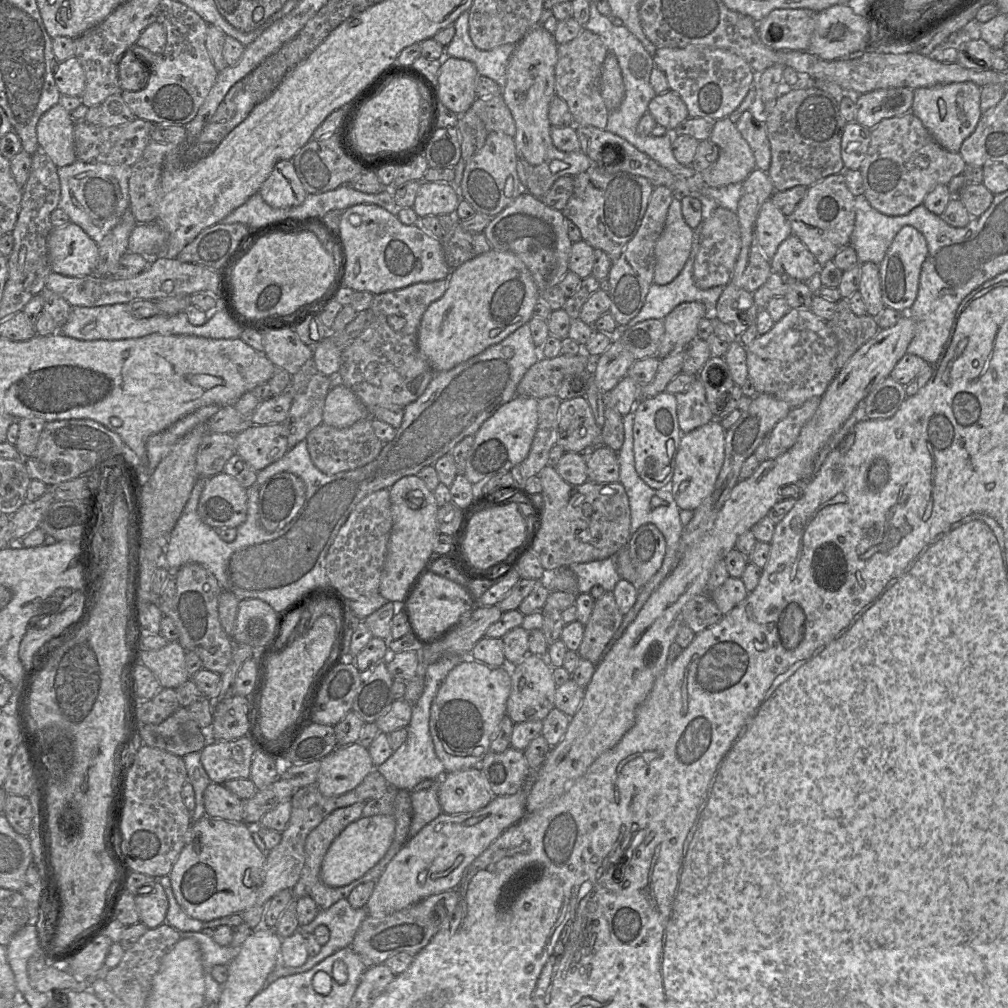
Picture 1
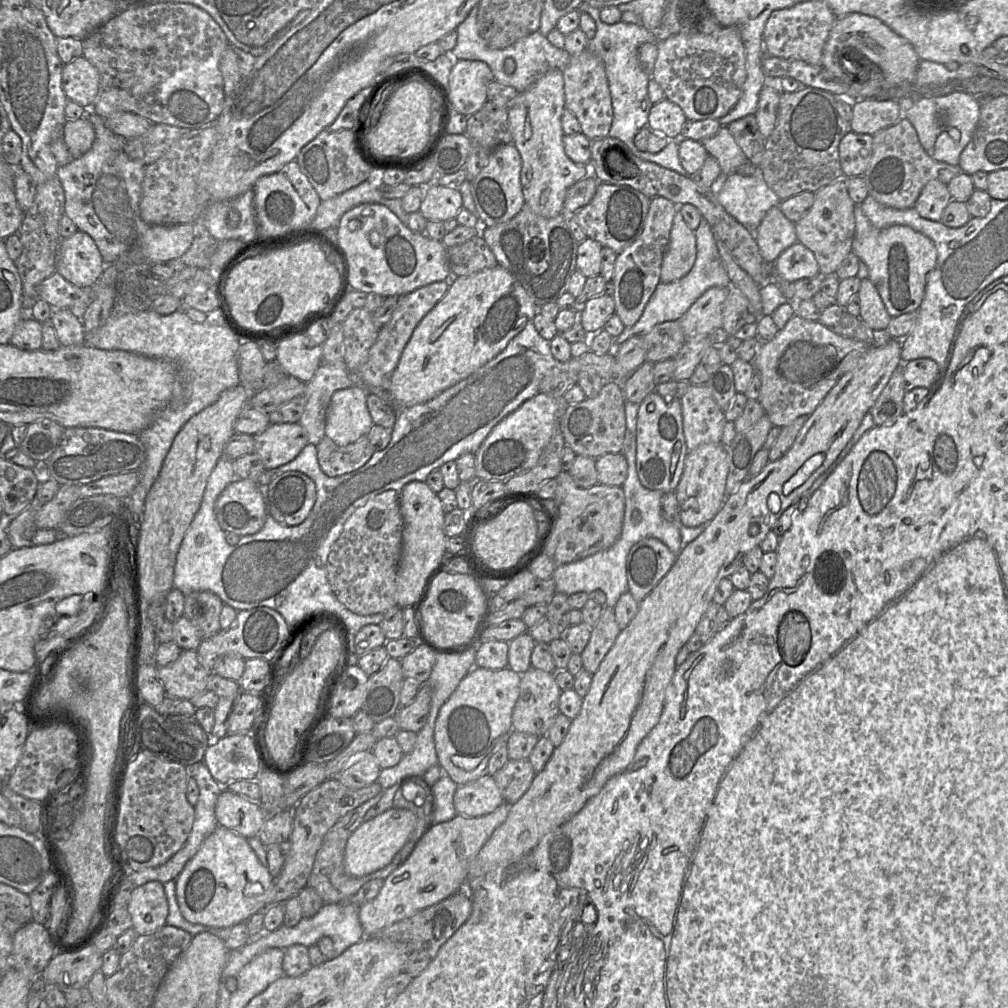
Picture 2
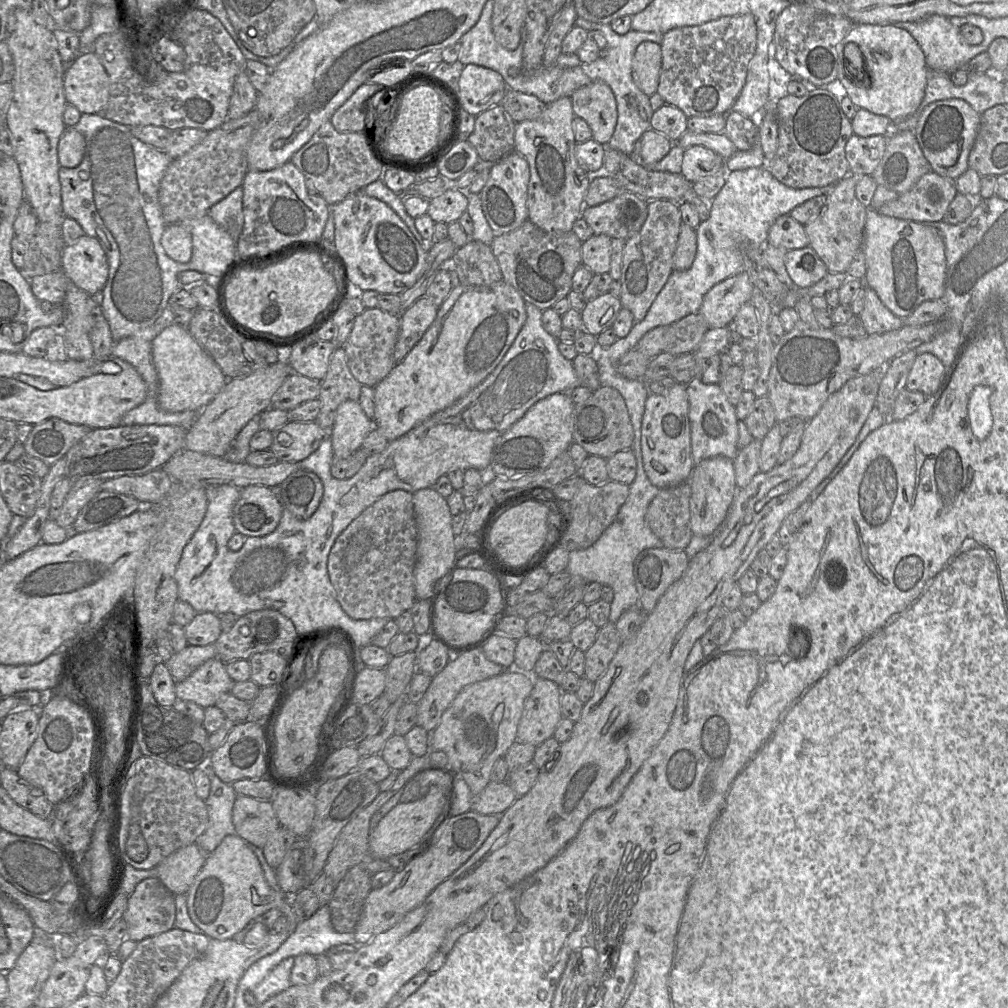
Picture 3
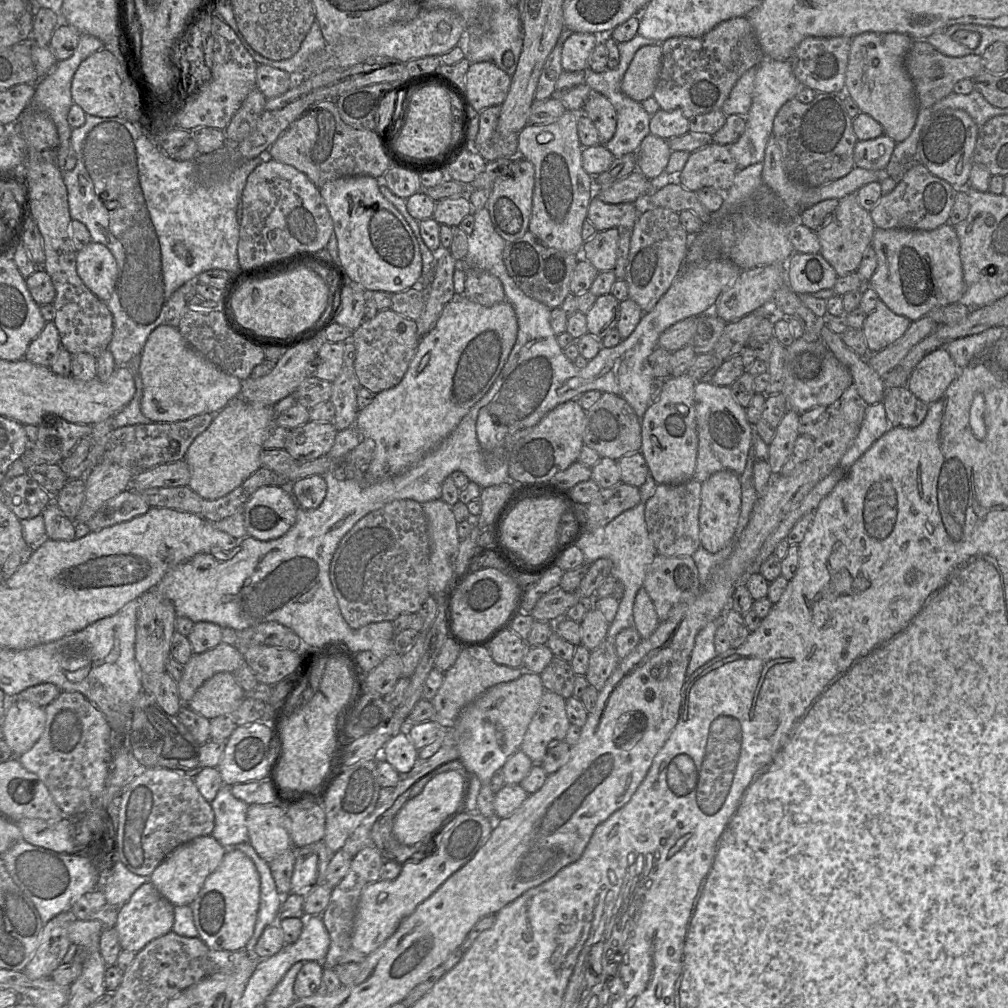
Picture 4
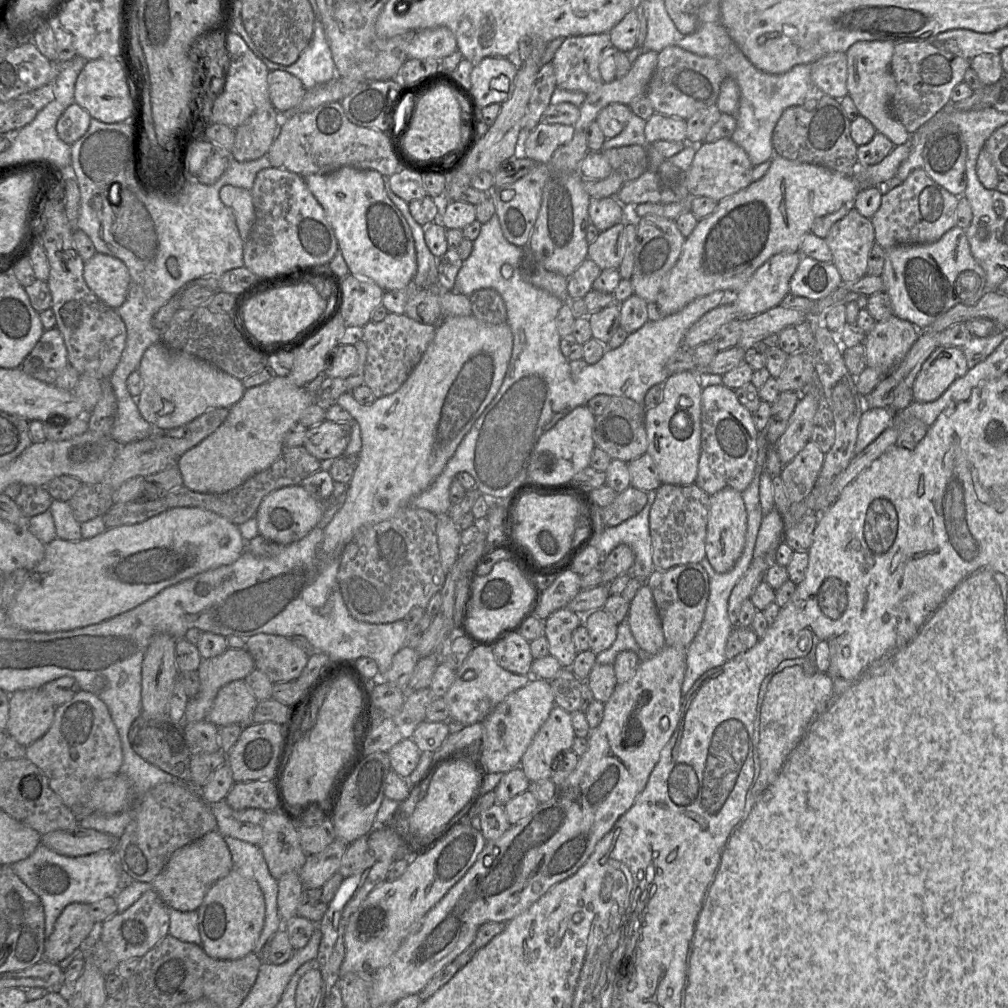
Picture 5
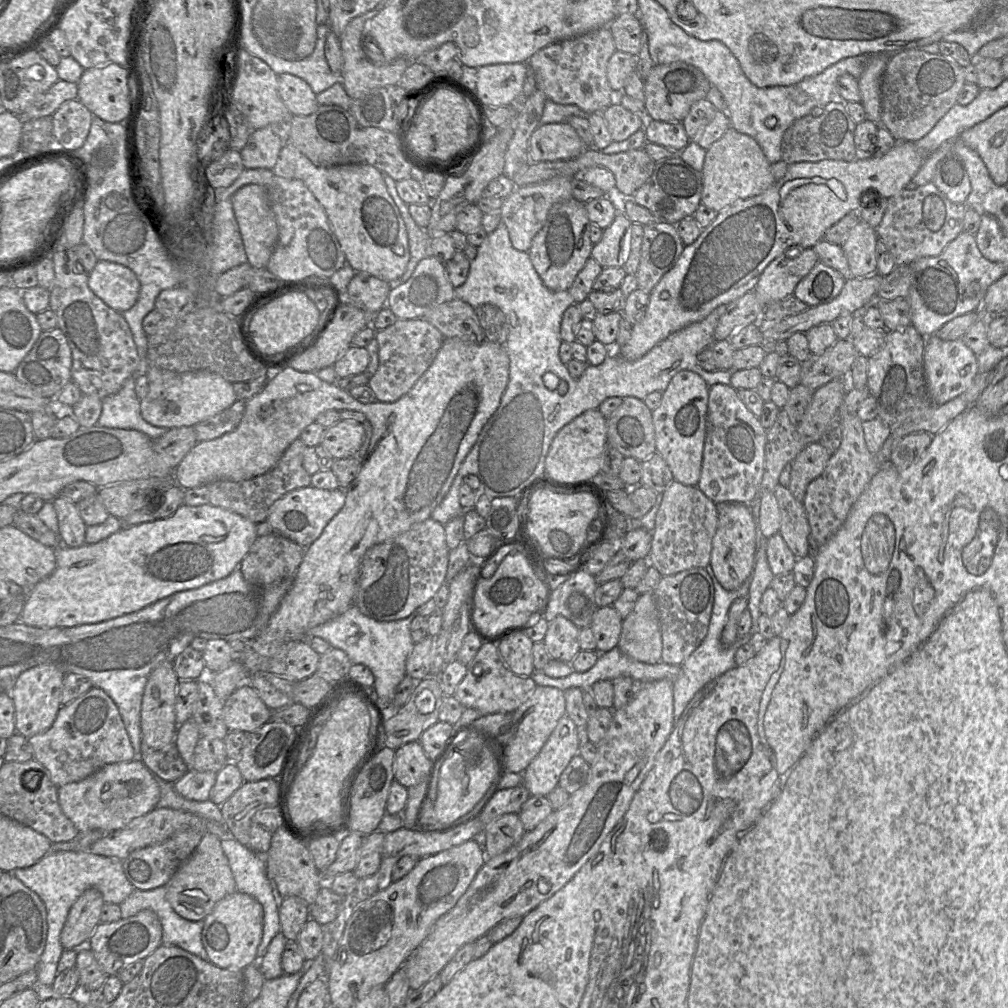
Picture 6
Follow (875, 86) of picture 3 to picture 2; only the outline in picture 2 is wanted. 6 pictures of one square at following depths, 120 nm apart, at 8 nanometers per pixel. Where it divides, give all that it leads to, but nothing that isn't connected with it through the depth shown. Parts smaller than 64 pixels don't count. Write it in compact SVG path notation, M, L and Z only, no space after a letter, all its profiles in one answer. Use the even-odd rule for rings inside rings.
M860 13L837 17L824 45L822 55L822 66L840 81L850 83L846 74L848 71L841 66L841 60L847 59L845 55L848 55L847 58L854 56L868 58L880 68L885 82L896 87L915 84L916 73L921 61L906 38L897 34L881 20Z

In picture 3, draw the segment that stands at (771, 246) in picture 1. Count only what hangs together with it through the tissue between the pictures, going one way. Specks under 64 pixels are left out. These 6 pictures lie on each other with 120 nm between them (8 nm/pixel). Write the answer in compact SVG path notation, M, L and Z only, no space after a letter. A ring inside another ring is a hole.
M789 214L778 217L769 230L766 242L787 251L809 246L804 226Z

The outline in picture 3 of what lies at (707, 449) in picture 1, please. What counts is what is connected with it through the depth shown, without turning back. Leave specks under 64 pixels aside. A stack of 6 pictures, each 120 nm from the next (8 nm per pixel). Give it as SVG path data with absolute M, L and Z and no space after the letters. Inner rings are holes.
M715 456L695 465L687 480L691 489L690 524L693 535L713 536L724 522L730 505L738 491L733 460Z

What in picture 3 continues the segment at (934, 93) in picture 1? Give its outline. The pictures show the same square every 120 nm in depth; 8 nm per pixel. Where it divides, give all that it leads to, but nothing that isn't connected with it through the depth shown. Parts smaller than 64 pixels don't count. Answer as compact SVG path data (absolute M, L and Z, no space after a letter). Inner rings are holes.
M962 99L936 101L923 110L914 133L933 172L956 180L969 169L968 157L977 137L980 117L981 114Z

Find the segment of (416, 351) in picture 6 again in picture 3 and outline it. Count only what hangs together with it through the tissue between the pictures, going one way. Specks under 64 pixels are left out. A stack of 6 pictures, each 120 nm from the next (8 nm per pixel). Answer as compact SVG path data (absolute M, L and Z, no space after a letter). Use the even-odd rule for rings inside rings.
M378 307L366 308L356 316L353 328L343 347L346 352L348 368L360 384L375 387L394 368L396 365L394 348L399 331L399 315L390 314Z

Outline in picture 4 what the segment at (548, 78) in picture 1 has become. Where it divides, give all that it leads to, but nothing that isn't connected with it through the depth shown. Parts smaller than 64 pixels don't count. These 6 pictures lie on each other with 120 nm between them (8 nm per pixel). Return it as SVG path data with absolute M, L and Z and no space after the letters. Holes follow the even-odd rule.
M567 110L556 122L548 125L528 124L518 135L518 154L534 165L535 183L529 231L546 247L581 255L584 241L582 227L587 220L590 201L595 194L594 177L582 167L582 145L577 131L578 115Z

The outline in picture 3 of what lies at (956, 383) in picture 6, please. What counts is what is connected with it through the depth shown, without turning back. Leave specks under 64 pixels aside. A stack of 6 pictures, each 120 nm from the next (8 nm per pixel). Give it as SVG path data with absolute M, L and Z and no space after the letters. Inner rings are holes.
M923 353L918 355L913 363L906 389L921 392L928 397L938 391L947 374L948 370L935 355Z

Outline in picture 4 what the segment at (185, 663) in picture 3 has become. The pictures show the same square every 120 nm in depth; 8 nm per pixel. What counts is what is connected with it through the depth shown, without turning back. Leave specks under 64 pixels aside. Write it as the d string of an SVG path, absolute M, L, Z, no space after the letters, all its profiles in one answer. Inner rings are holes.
M223 642L203 653L193 653L177 682L182 703L188 703L198 688L215 674L234 673L244 664L244 655L235 646Z

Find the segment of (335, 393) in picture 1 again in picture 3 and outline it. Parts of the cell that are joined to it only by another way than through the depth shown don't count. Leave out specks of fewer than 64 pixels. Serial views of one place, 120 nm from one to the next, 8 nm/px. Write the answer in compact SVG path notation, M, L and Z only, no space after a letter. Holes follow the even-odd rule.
M359 401L342 402L335 413L331 442L335 456L348 457L362 447L367 434L373 429Z

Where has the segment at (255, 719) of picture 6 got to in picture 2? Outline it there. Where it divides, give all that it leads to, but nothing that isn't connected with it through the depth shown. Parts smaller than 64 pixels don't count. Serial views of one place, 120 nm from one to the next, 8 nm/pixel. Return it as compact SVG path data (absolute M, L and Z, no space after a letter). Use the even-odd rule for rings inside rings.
M182 650L174 662L158 666L166 695L187 700L207 689L211 673L199 662L196 650Z

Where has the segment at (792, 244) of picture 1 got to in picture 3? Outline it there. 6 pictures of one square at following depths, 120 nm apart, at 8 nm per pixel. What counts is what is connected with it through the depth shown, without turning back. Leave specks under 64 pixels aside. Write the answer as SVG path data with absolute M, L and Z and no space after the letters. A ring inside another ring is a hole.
M809 246L787 251L785 266L793 283L802 289L815 285L828 274L824 262Z

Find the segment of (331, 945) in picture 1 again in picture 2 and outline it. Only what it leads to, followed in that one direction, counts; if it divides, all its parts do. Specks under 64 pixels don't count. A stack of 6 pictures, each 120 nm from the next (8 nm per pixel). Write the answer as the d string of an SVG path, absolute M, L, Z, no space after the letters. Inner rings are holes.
M343 901L332 904L324 904L320 910L312 917L303 917L300 922L293 927L282 925L272 932L264 932L260 936L260 944L266 944L266 948L285 949L294 944L311 946L316 944L323 936L328 936L333 940L335 957L342 954L347 948L358 943L366 937L359 920L359 908L351 901Z

